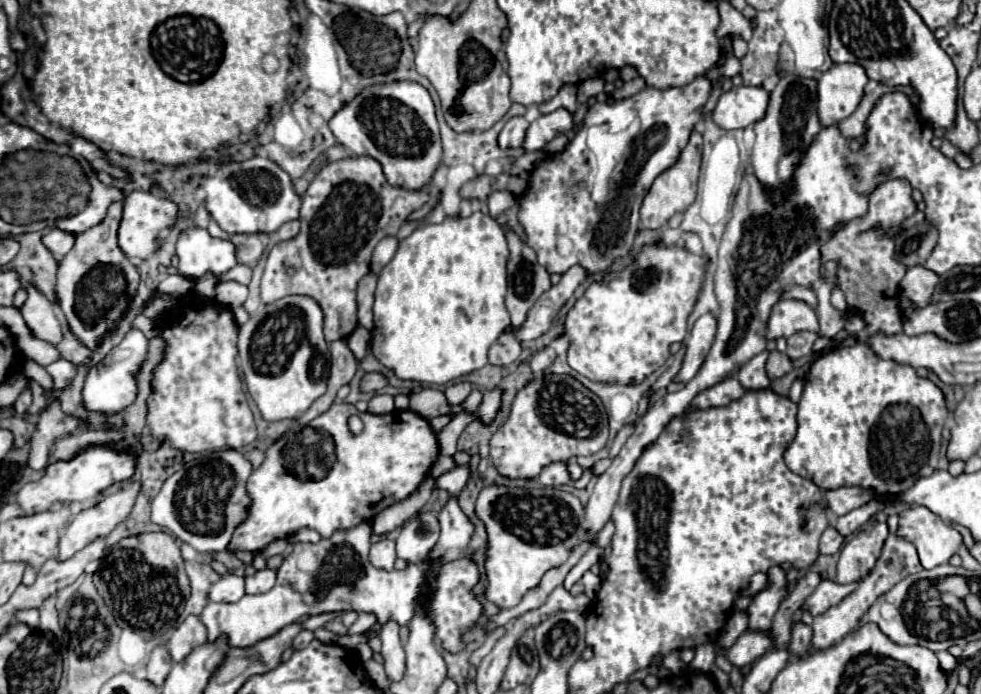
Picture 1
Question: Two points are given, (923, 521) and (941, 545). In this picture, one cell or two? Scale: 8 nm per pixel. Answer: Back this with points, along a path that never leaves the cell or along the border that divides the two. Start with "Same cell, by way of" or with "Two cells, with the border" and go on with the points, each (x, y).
Same cell, by way of (936, 532)

